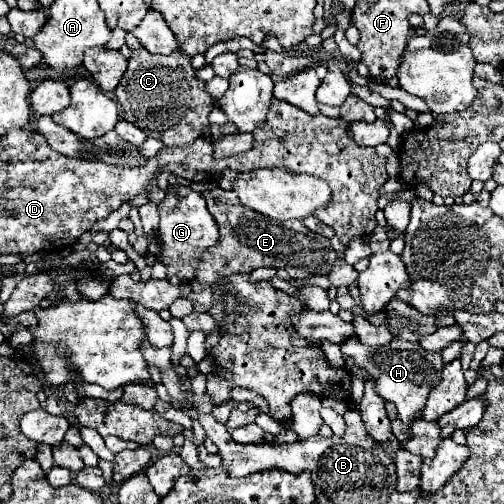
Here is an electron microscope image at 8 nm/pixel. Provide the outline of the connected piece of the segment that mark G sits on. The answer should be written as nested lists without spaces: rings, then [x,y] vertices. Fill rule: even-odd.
[[[189,186],[167,192],[165,200],[159,204],[159,228],[157,240],[161,242],[161,252],[157,260],[165,264],[167,278],[177,276],[181,282],[189,282],[195,278],[195,268],[201,260],[205,248],[215,246],[219,242],[219,228],[205,206],[205,198],[199,192],[193,192]]]

